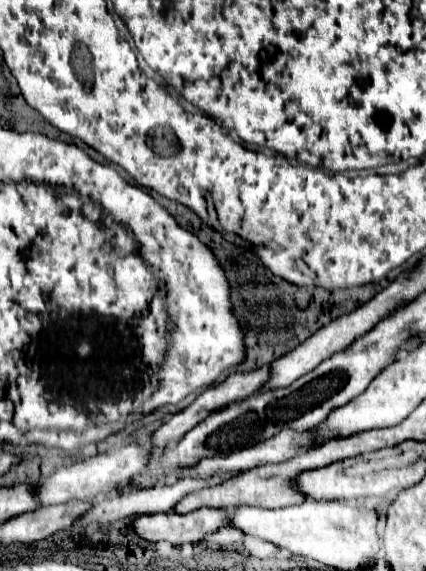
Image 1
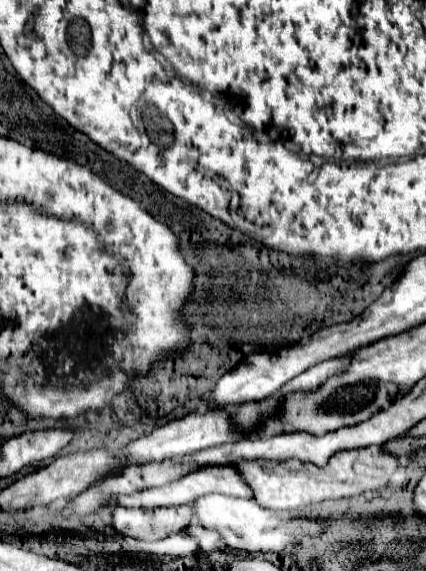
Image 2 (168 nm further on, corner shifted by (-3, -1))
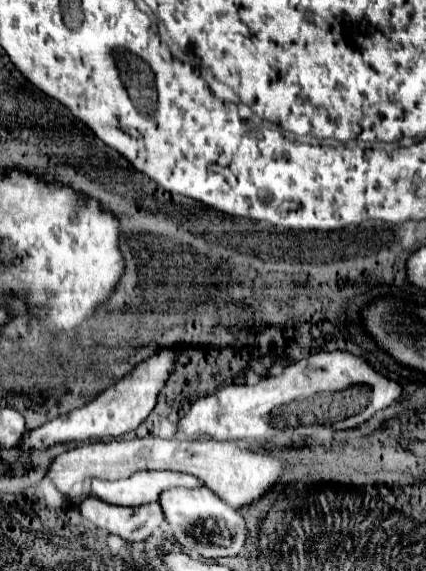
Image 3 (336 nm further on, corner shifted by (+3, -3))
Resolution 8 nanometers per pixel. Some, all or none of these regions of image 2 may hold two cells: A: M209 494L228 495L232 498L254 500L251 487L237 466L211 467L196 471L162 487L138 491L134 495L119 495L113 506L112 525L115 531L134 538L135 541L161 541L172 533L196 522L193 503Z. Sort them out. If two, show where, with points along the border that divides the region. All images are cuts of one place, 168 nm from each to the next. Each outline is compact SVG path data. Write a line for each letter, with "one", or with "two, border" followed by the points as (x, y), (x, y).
A: two, border (116, 503), (143, 508), (182, 504), (191, 506)

